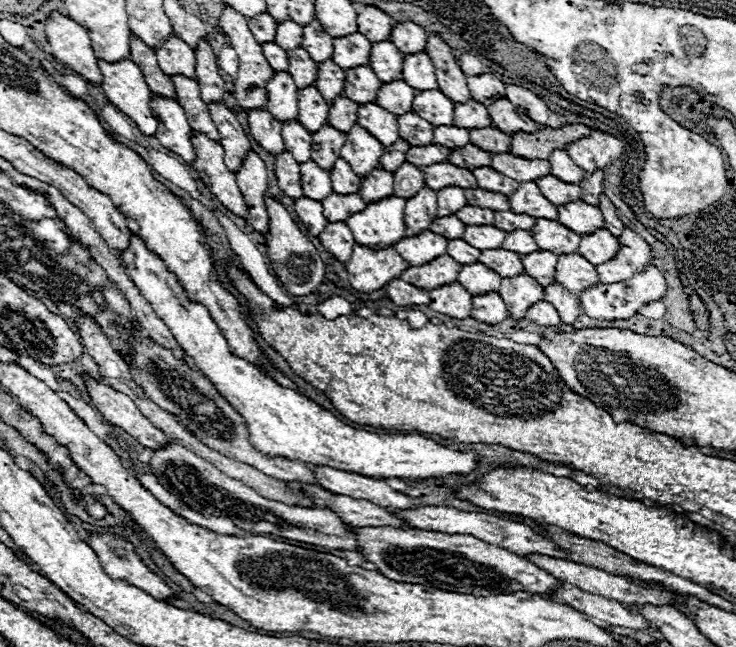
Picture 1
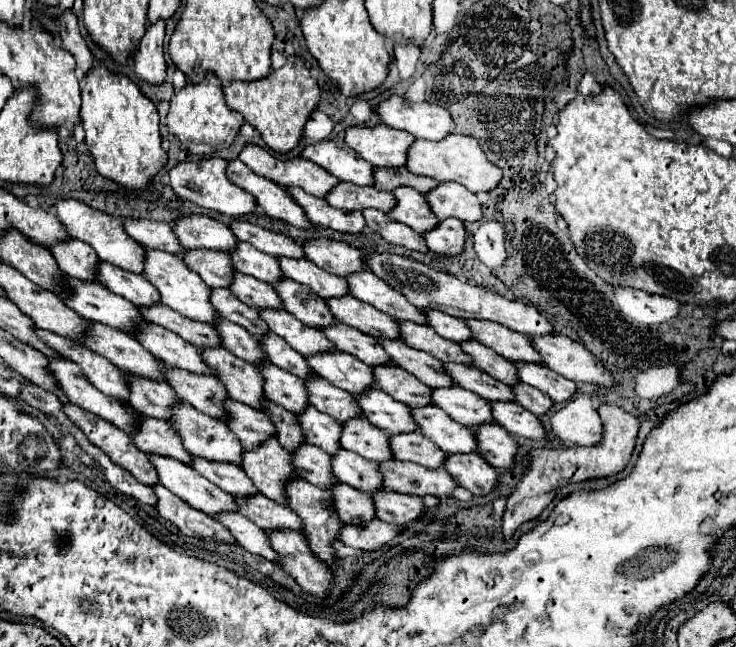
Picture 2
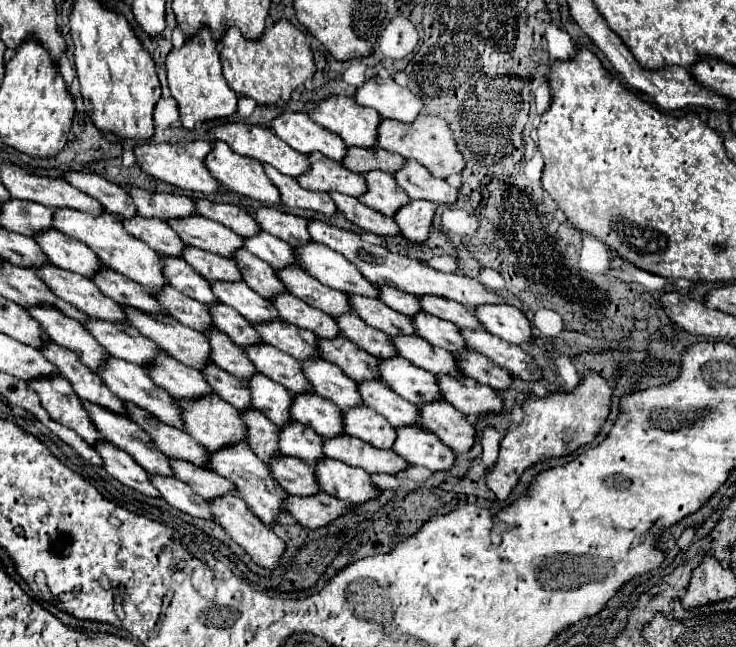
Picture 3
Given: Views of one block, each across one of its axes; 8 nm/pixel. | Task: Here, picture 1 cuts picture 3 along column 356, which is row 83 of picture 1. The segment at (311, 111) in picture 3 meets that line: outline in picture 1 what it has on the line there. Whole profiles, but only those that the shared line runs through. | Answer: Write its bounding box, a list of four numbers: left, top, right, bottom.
[98,60,158,136]

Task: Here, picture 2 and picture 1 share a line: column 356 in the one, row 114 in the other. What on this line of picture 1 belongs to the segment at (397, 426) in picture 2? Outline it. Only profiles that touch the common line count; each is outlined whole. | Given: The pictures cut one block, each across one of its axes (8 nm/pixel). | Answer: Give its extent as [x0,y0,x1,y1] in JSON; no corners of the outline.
[376,80,416,116]

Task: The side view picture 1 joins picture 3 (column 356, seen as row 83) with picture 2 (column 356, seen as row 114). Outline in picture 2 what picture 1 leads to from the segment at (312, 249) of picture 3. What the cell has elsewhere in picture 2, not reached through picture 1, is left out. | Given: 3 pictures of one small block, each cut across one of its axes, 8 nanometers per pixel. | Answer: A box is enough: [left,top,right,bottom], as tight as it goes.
[346,270,428,324]

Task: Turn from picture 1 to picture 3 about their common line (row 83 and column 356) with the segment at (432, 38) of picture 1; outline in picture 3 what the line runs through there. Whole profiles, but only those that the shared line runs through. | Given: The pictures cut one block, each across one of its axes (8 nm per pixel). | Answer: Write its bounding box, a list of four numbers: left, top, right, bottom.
[322,436,408,474]

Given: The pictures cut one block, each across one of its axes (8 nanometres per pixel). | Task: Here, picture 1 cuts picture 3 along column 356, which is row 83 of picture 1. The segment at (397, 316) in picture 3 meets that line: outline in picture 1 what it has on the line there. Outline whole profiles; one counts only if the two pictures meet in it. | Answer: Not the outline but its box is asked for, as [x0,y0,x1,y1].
[288,48,318,88]

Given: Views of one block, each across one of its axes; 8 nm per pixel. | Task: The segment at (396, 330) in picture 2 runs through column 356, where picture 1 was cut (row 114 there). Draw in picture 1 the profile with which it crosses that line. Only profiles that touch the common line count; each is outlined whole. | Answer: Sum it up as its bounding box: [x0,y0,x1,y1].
[298,86,328,132]

